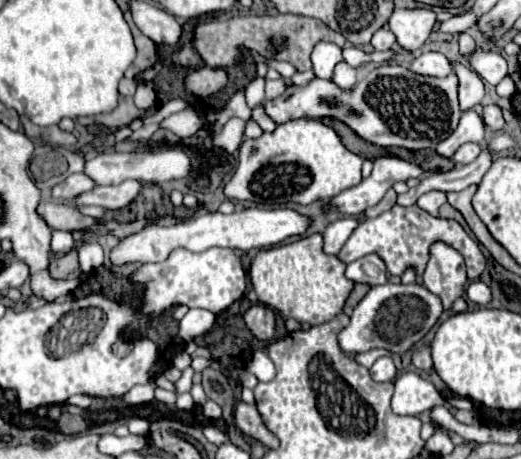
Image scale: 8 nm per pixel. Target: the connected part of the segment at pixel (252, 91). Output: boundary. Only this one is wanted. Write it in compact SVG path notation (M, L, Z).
M256 78L246 88L246 102L250 108L256 108L264 102L264 78Z

